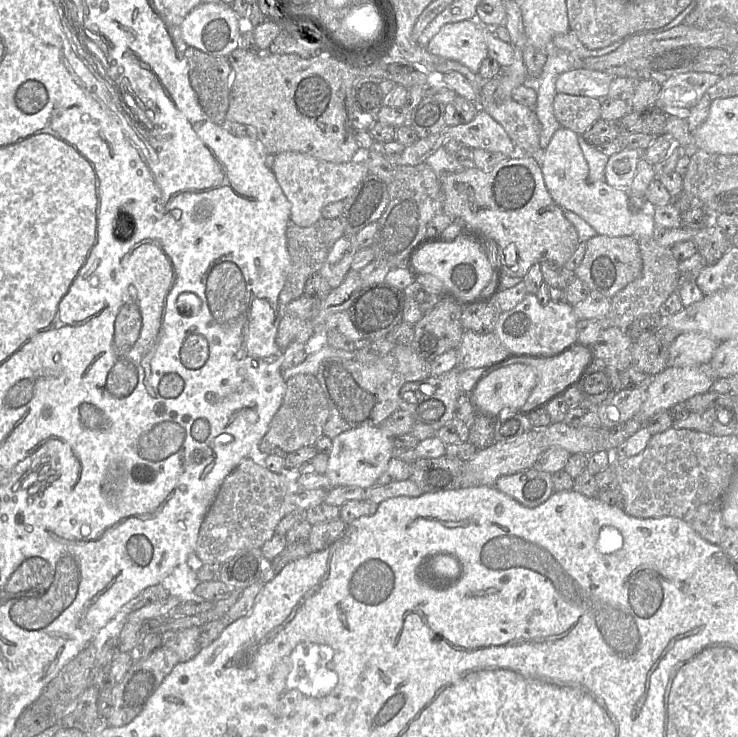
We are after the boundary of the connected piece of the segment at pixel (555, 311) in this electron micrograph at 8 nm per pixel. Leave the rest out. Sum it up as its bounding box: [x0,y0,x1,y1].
[494,293,578,358]

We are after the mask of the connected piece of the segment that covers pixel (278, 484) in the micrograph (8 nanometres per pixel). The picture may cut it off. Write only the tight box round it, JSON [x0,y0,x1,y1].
[195,458,326,564]

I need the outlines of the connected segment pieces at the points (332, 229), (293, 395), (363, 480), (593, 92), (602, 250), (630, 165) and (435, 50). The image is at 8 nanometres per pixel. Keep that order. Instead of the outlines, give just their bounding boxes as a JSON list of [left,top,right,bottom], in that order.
[[279,218,345,307],[258,374,329,459],[324,425,393,490],[555,69,613,100],[574,235,642,298],[604,148,642,190],[429,20,488,73]]

